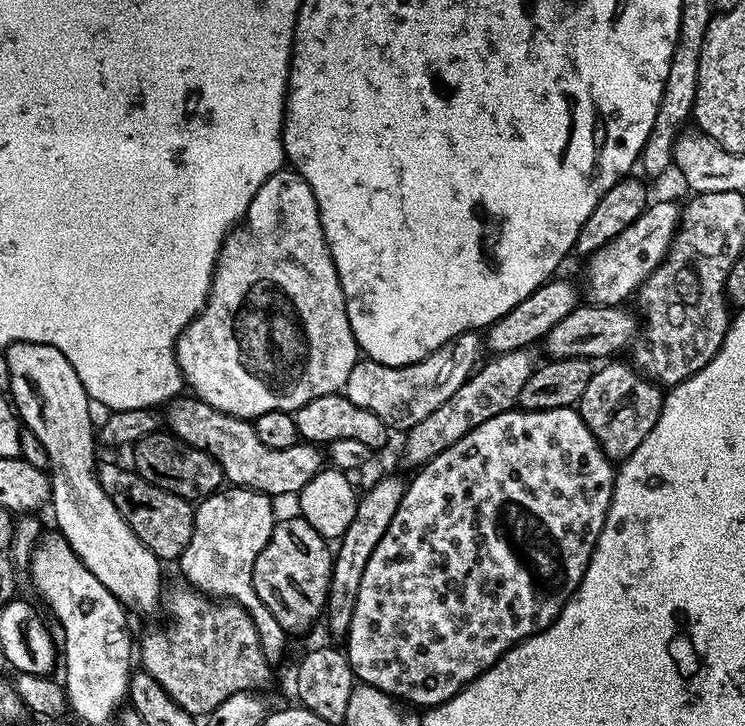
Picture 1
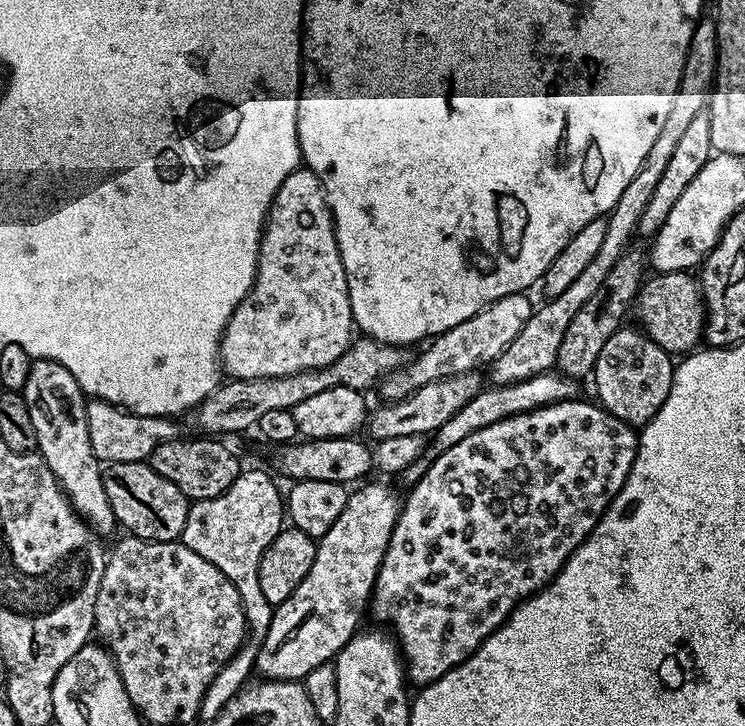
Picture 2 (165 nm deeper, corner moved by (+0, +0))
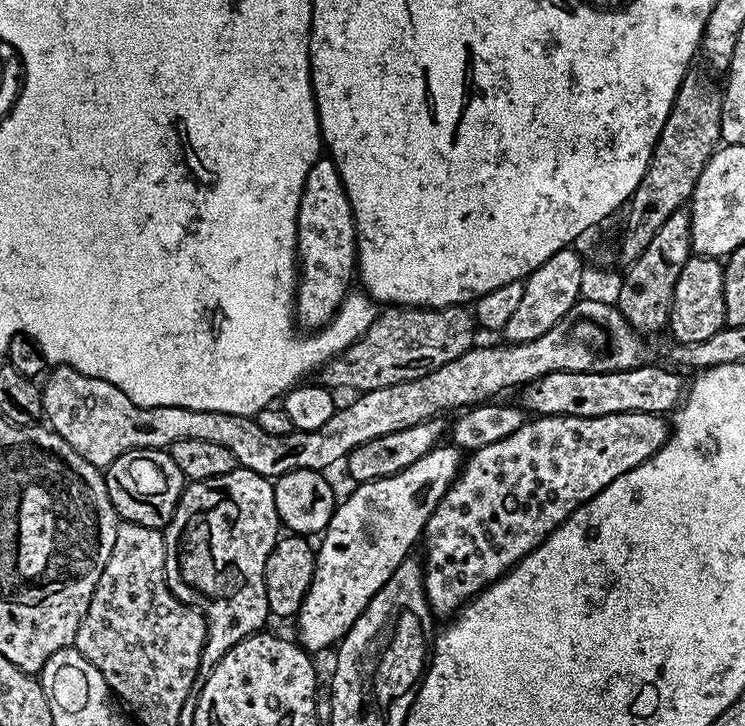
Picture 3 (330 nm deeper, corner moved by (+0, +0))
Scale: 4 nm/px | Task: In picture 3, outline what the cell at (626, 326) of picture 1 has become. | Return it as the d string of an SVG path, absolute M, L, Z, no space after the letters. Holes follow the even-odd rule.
M714 256L688 257L682 274L674 286L674 296L668 315L667 331L672 332L677 345L706 342L726 327L726 300L724 298L724 265Z

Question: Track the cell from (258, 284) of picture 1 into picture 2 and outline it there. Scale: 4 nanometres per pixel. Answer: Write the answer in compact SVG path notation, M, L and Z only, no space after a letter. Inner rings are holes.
M301 166L288 175L286 182L282 182L264 219L256 283L232 312L220 339L220 362L223 371L233 380L278 378L330 366L330 362L342 358L353 339L354 321L346 286L346 270L342 266L336 241L336 224L322 190L322 182L318 182L310 169Z

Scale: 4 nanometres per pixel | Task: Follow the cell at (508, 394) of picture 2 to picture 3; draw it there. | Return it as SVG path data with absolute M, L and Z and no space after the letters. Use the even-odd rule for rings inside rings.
M655 362L639 368L617 372L555 372L519 389L519 407L525 413L537 416L577 416L594 418L623 412L668 414L681 403L686 392L686 380L668 368L659 368Z

